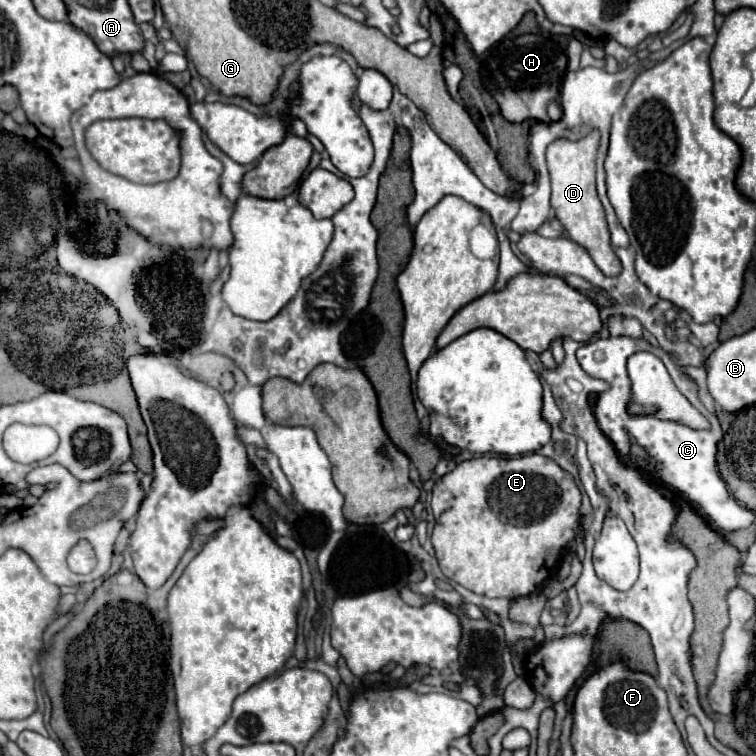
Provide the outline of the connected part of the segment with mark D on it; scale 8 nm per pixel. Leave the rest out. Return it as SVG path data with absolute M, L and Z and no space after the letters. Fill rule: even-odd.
M592 130L588 136L584 136L576 142L568 140L568 138L558 138L548 146L546 162L548 162L548 170L550 170L550 180L552 180L552 208L556 210L556 218L564 224L570 238L588 250L588 254L596 262L596 266L606 276L616 276L616 274L620 274L622 264L610 244L606 212L604 212L604 206L596 192L598 144L600 144L600 132Z

